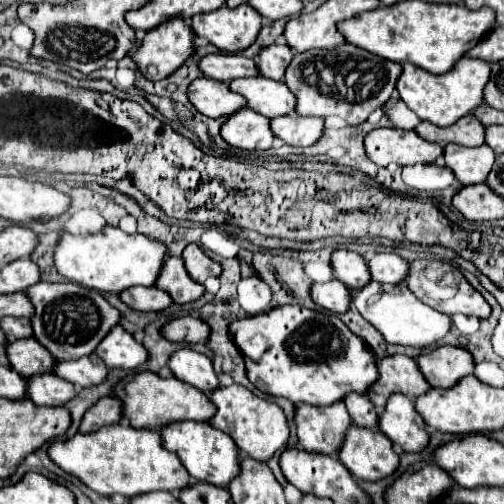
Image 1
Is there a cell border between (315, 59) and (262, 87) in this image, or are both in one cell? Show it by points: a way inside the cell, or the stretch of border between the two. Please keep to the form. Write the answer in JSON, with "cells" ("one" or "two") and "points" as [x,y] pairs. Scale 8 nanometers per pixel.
{"cells":"two","points":[[284,81],[285,85],[287,85],[287,87],[289,87],[289,89],[297,96],[295,112]]}

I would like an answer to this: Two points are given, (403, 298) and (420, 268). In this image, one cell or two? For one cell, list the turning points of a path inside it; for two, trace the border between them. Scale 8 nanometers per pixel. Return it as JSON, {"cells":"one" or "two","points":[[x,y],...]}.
{"cells":"two","points":[[406,284],[409,291],[412,291],[417,296],[417,299],[420,299],[425,305],[450,317]]}

